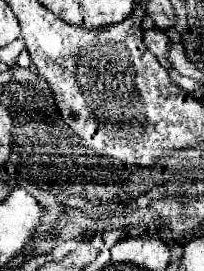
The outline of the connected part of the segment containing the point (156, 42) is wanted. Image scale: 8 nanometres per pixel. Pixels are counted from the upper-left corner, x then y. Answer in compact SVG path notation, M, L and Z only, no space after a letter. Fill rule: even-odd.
M152 28L152 30L146 30L144 32L144 44L146 48L160 60L160 64L164 68L170 68L170 64L166 62L166 46L168 46L168 36L164 32L160 32L158 28Z

